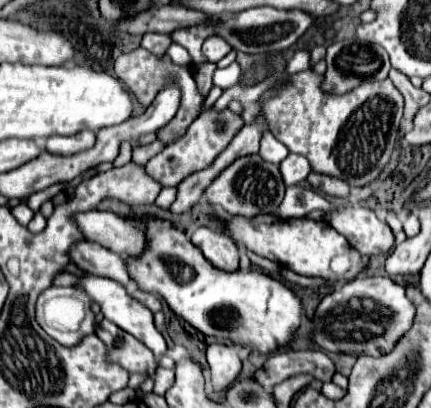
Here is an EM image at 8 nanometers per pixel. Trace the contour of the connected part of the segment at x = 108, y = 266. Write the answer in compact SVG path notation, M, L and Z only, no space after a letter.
M93 241L73 243L71 245L71 261L85 273L109 277L123 285L127 285L131 281L123 257L119 257L117 253L111 253L103 245L95 245Z

